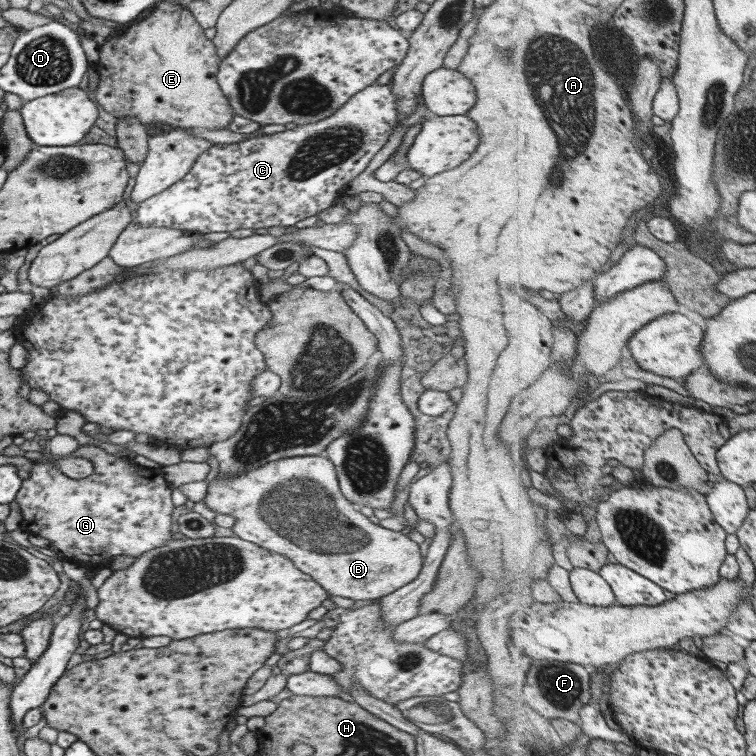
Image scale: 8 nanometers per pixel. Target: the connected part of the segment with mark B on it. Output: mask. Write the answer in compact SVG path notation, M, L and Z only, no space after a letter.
M295 456L281 458L247 470L245 474L233 474L229 478L210 475L206 480L207 493L203 503L208 509L234 518L233 535L252 542L269 552L283 555L302 573L307 573L327 594L350 598L353 601L380 599L393 590L409 584L421 570L422 559L418 544L399 531L371 522L358 507L349 503L338 488L333 463L327 457Z

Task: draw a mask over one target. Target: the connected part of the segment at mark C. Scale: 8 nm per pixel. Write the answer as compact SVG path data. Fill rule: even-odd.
M373 81L369 86L363 88L359 92L349 97L333 114L330 114L327 118L315 122L309 122L304 125L296 125L289 130L277 132L274 134L263 135L259 134L257 137L251 136L249 139L239 139L235 143L223 143L211 145L206 152L203 152L193 164L187 174L179 178L173 185L168 186L160 193L154 194L152 197L141 201L138 204L138 208L135 212L135 223L145 228L146 226L155 227L167 227L177 230L188 230L194 233L207 232L231 232L231 230L241 230L241 228L271 228L271 226L293 226L297 224L299 220L307 218L307 216L313 216L329 206L333 206L335 198L339 198L341 193L344 192L347 182L353 180L357 174L365 170L369 161L373 158L373 155L379 152L381 146L387 142L389 134L393 132L395 128L395 122L397 122L397 99L393 97L393 91L391 91L391 83L379 85Z

